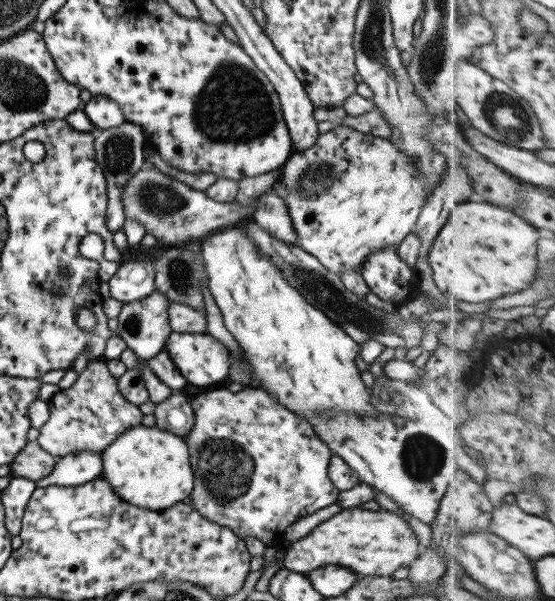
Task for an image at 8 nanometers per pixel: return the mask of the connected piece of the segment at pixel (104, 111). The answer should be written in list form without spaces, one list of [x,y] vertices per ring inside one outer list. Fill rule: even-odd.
[[[91,95],[91,99],[82,105],[82,110],[96,131],[118,126],[125,121],[120,107],[104,95]]]

